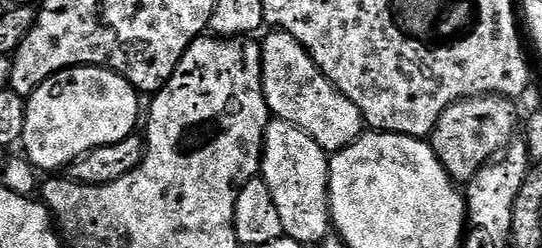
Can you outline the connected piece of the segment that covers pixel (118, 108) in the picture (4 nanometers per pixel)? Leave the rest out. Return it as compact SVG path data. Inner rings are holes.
M68 67L66 71L55 73L35 93L27 99L27 125L23 125L23 137L20 146L25 147L24 158L28 159L38 172L57 173L68 168L70 163L81 158L89 151L103 145L123 141L138 130L137 118L142 118L142 96L122 75L109 70L108 67Z

